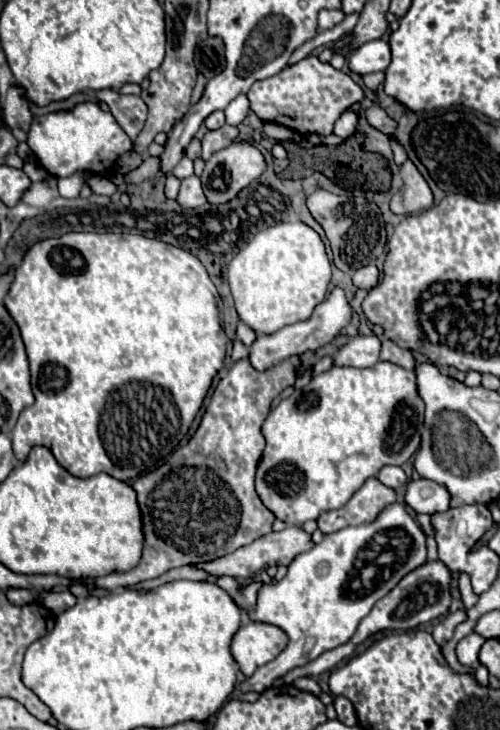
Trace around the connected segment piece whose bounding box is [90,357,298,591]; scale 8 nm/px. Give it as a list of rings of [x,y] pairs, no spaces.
[[[290,357],[288,361],[282,361],[280,365],[258,373],[252,369],[248,359],[240,359],[234,363],[224,379],[214,389],[214,395],[202,415],[202,421],[192,435],[192,439],[182,445],[178,451],[172,453],[172,457],[158,469],[142,475],[132,483],[134,491],[138,493],[138,503],[142,511],[144,521],[144,553],[138,563],[128,573],[110,573],[106,577],[92,579],[90,583],[94,587],[116,591],[126,585],[134,585],[144,579],[154,579],[166,573],[172,567],[192,565],[192,563],[204,563],[212,561],[216,557],[228,555],[236,551],[238,547],[244,547],[252,543],[254,539],[266,535],[272,531],[272,523],[276,515],[262,503],[260,495],[256,493],[254,479],[256,479],[256,467],[264,451],[264,437],[260,433],[262,423],[266,421],[270,413],[272,401],[290,385],[294,385],[294,371],[298,367],[298,357]]]

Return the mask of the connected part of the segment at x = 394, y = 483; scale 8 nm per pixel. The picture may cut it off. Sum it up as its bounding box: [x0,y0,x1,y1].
[378,467,406,489]

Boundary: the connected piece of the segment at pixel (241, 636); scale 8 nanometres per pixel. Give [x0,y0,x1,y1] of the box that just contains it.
[232,621,288,677]

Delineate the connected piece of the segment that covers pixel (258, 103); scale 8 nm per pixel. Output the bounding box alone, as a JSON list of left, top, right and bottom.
[248,55,364,135]

